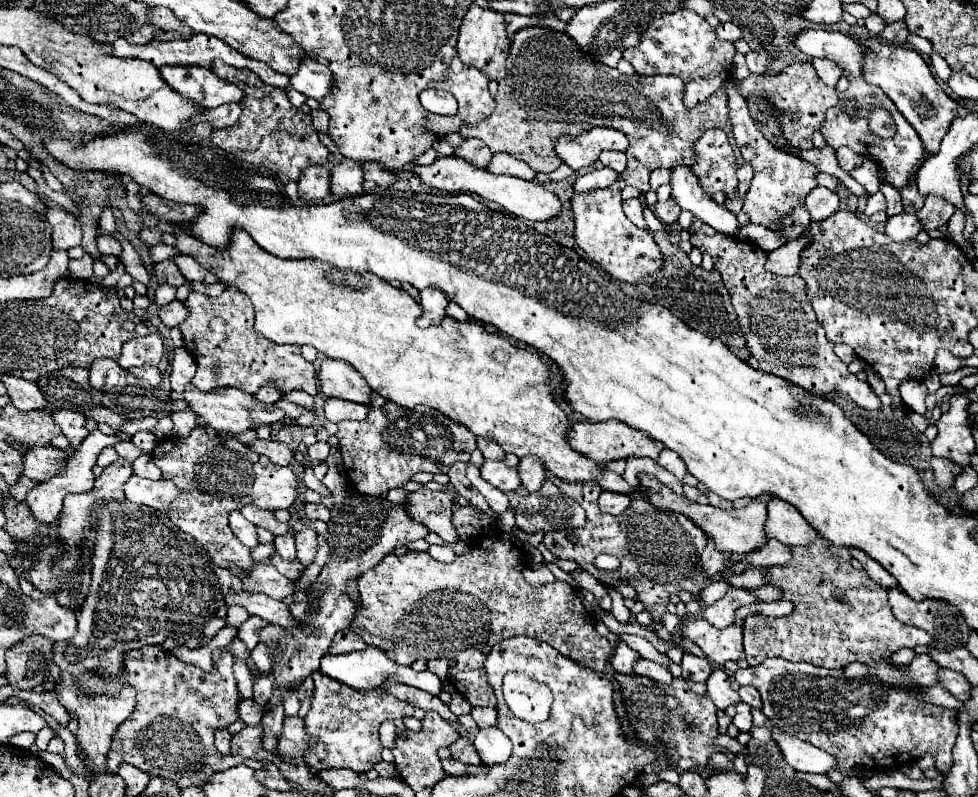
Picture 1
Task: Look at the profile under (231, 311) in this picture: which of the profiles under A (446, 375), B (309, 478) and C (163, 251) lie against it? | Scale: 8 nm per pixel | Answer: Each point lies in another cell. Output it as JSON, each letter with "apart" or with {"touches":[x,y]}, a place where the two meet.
{"A":{"touches":[254,317]},"B":"apart","C":"apart"}

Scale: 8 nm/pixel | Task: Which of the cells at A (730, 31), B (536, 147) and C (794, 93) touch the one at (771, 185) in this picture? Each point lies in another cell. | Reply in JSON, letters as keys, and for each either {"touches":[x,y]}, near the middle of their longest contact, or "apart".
{"A":"apart","B":{"touches":[729,115]},"C":{"touches":[739,89]}}

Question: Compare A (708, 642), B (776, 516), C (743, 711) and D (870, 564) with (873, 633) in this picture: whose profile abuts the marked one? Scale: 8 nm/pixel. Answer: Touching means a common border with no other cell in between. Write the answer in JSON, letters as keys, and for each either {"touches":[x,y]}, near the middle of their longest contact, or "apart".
{"A":{"touches":[743,642]},"B":{"touches":[807,544]},"C":"apart","D":{"touches":[874,580]}}

